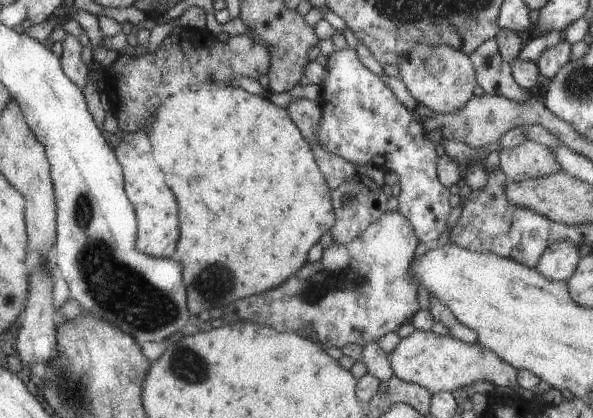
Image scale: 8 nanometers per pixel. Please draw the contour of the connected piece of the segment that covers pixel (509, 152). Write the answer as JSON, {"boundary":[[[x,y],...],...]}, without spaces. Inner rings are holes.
{"boundary":[[[529,139],[516,147],[503,147],[498,160],[500,171],[513,182],[544,177],[561,170],[553,150]]]}

